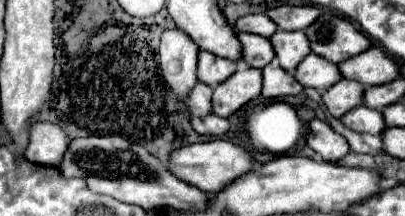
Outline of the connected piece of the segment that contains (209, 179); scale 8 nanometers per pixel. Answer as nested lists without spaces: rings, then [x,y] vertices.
[[[211,140],[211,142],[203,142],[203,144],[191,144],[191,146],[183,146],[179,150],[175,150],[169,158],[169,170],[185,180],[187,184],[195,184],[197,188],[201,188],[203,192],[209,194],[217,194],[223,188],[227,188],[231,182],[235,182],[239,176],[247,174],[253,170],[253,156],[243,150],[237,144],[231,144],[227,140]]]

